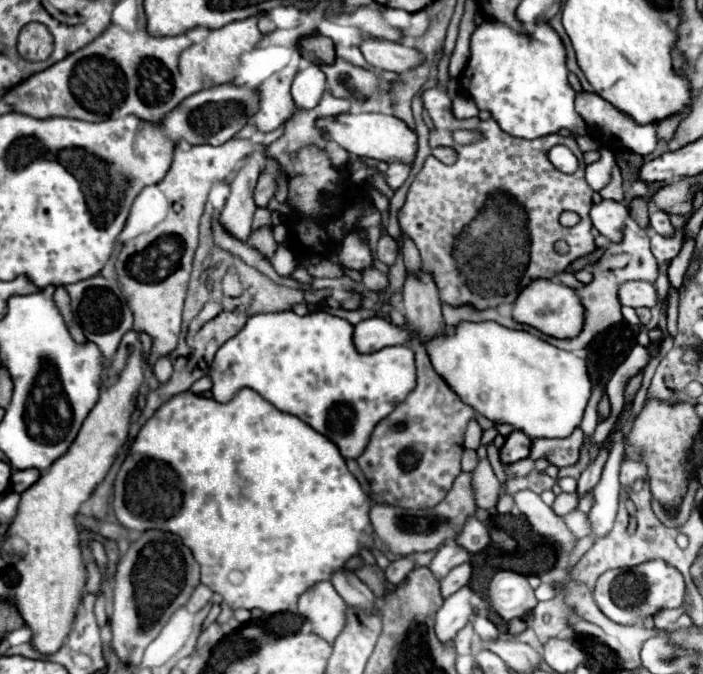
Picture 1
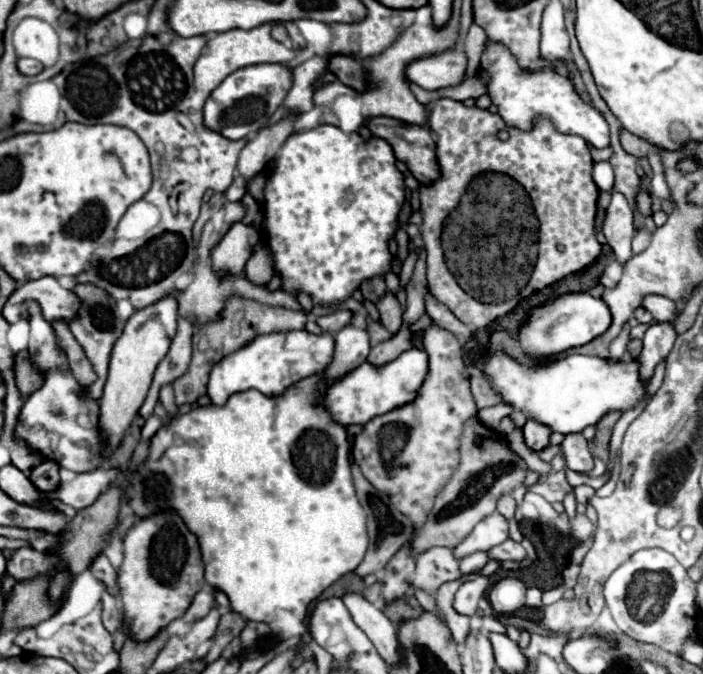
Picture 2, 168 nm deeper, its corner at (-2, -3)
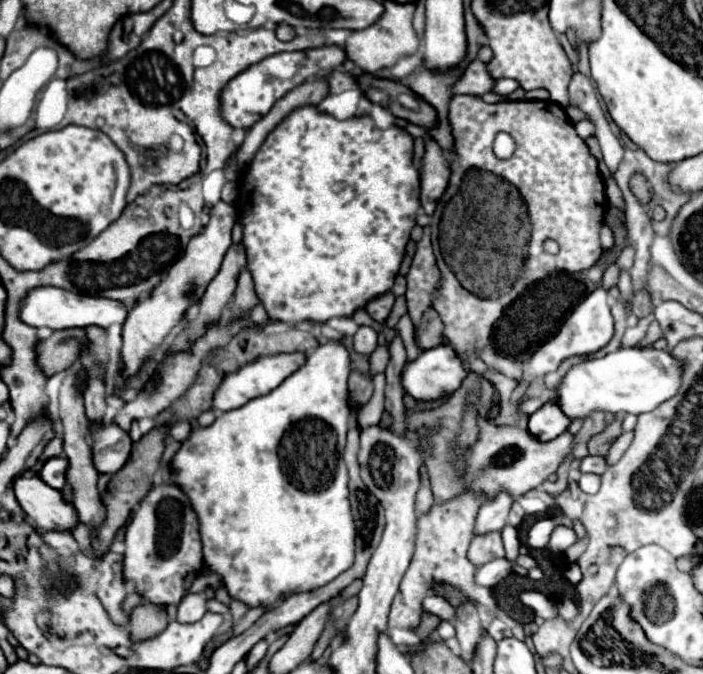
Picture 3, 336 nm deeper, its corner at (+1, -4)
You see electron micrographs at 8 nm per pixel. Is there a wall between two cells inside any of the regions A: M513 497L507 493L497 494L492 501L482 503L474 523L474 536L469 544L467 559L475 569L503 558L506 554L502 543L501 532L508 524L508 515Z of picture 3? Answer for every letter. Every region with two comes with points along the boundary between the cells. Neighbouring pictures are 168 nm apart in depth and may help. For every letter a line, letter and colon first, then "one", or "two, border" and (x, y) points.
A: two, border (500, 533), (492, 532), (485, 533), (482, 536), (474, 535)

